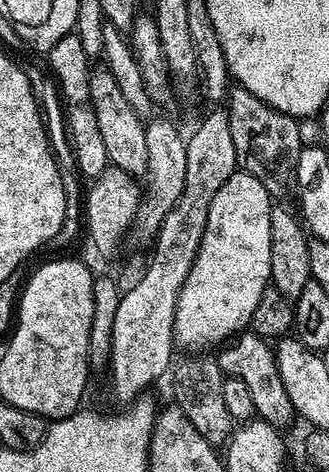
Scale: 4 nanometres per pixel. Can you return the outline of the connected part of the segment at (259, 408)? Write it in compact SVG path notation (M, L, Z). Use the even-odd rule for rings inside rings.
M253 333L239 334L233 342L223 346L217 352L216 358L223 376L244 381L244 385L252 397L254 414L257 418L268 421L279 429L285 429L293 419L296 419L294 406L288 397L288 389L284 389L284 381L280 381L274 347L262 336Z

